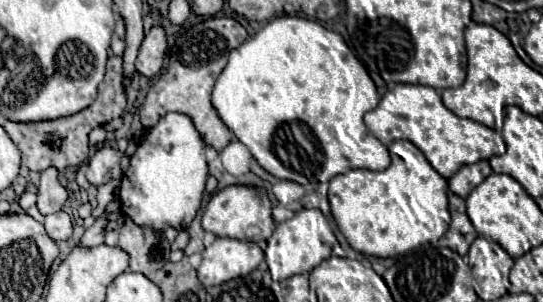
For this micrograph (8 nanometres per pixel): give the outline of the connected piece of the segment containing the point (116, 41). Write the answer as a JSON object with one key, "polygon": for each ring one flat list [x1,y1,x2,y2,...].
{"polygon":[[117,17,117,23,115,23,115,29,113,29,113,37,111,37,111,51,113,51,113,55,117,55,117,57,121,57,121,55,123,55,123,49,125,49,123,33,125,33,123,19]]}

